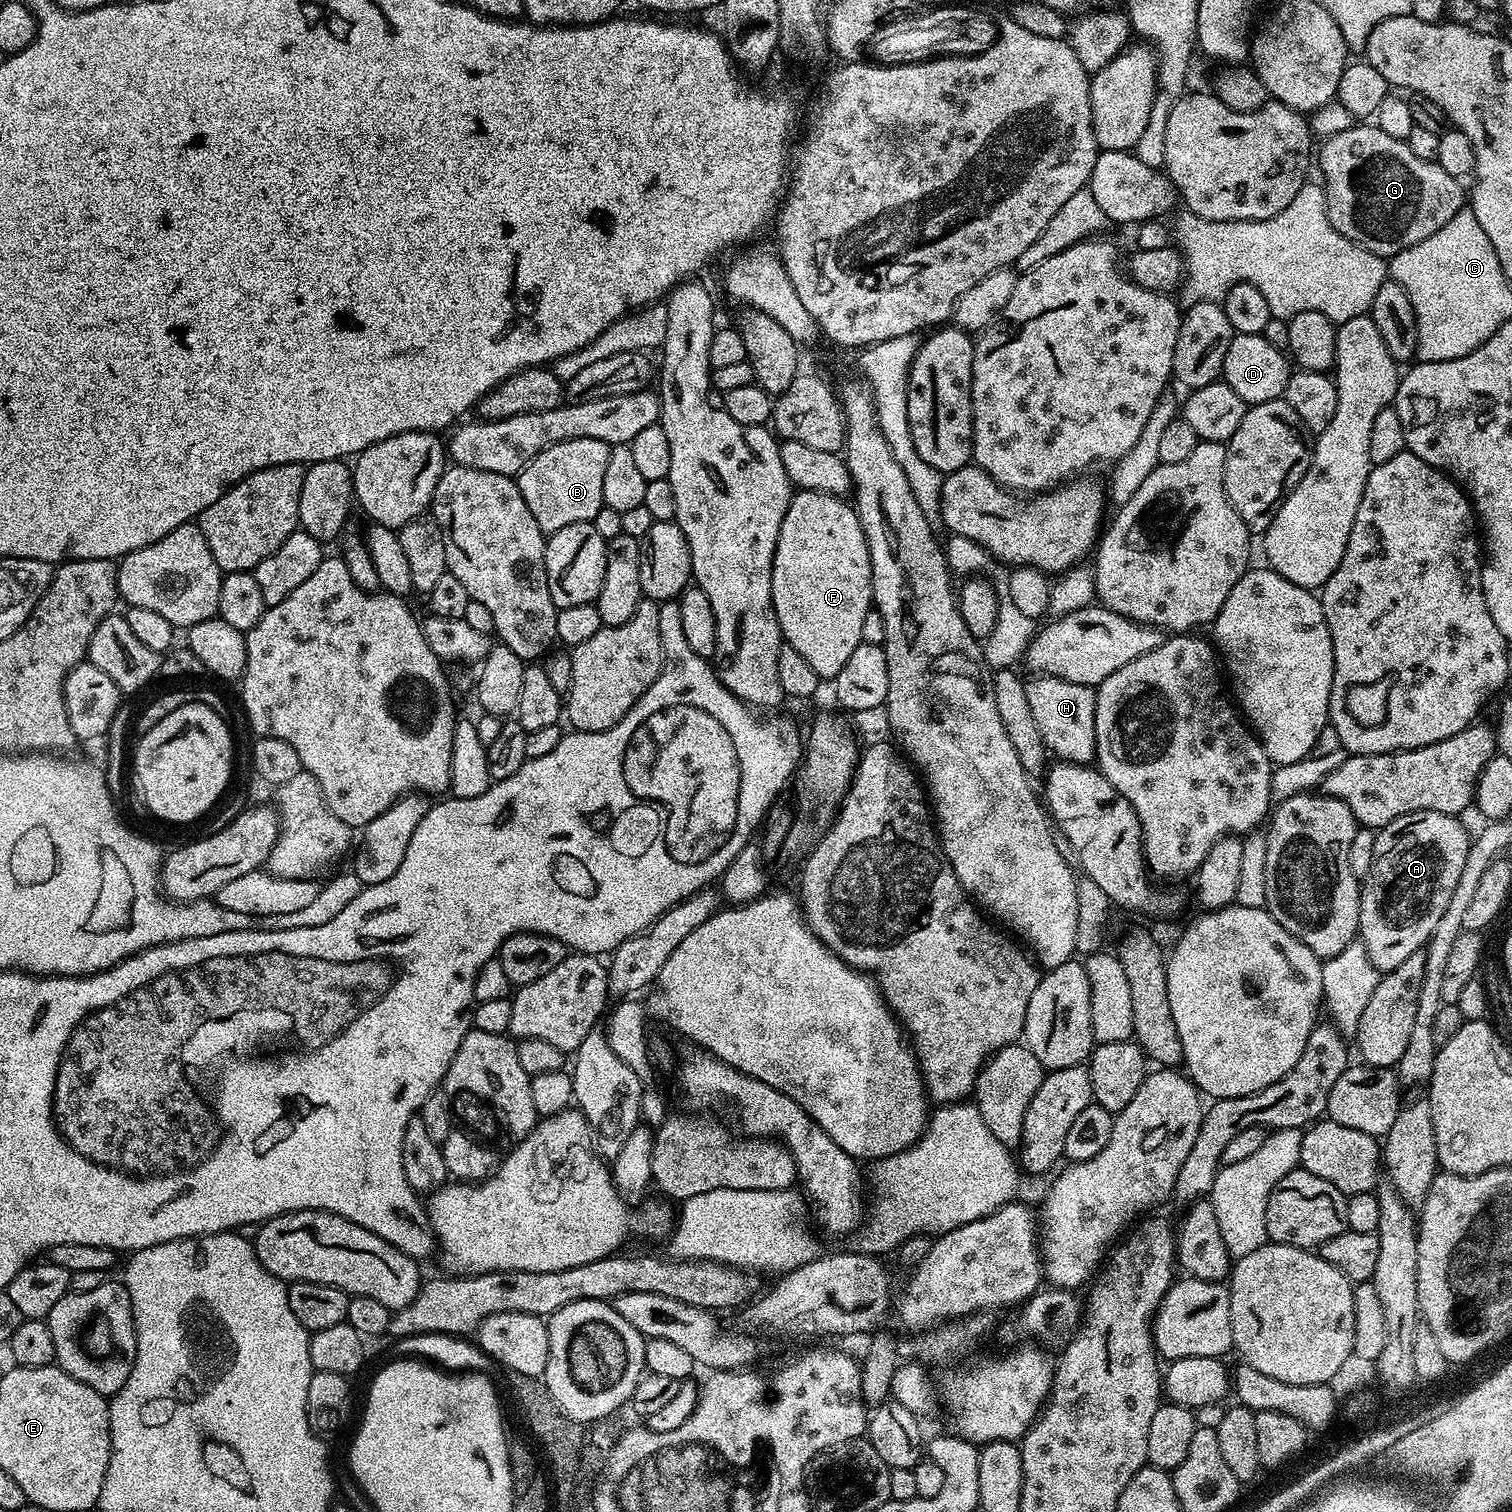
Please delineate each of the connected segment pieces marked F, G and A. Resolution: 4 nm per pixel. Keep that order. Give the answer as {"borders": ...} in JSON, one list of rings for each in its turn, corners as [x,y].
{"borders":[[[[803,490],[797,491],[793,495],[790,506],[786,510],[786,516],[782,518],[782,526],[778,530],[778,546],[774,550],[772,601],[774,602],[776,617],[780,623],[783,643],[790,645],[794,650],[798,650],[798,654],[802,654],[802,658],[806,658],[807,664],[814,669],[814,674],[820,676],[821,681],[835,681],[838,670],[842,670],[842,666],[846,666],[850,654],[854,654],[854,650],[858,650],[858,646],[862,642],[862,625],[866,622],[866,614],[873,611],[874,608],[872,602],[872,563],[868,553],[868,543],[864,537],[864,531],[855,507],[847,499],[831,496],[825,492],[805,492]]],[[[1356,122],[1351,128],[1342,130],[1342,134],[1334,134],[1327,137],[1323,141],[1324,144],[1318,148],[1318,164],[1320,160],[1320,172],[1324,175],[1322,179],[1322,187],[1324,189],[1324,197],[1326,198],[1326,206],[1328,207],[1328,217],[1334,226],[1334,230],[1338,230],[1338,234],[1342,234],[1346,238],[1350,238],[1356,244],[1361,244],[1366,250],[1370,250],[1374,254],[1385,258],[1391,258],[1394,254],[1398,254],[1402,250],[1406,250],[1410,246],[1414,246],[1418,242],[1422,242],[1422,238],[1430,238],[1430,234],[1434,234],[1434,230],[1442,230],[1442,226],[1446,226],[1446,222],[1450,222],[1450,218],[1454,218],[1460,213],[1460,209],[1466,204],[1466,188],[1464,188],[1459,179],[1450,174],[1446,174],[1446,170],[1442,170],[1442,166],[1434,160],[1426,158],[1418,158],[1418,154],[1414,154],[1414,150],[1410,150],[1407,140],[1399,140],[1398,138],[1390,138],[1390,134],[1382,134],[1382,130],[1377,128],[1372,122]]],[[[1415,812],[1406,814],[1402,818],[1394,818],[1385,828],[1376,832],[1376,841],[1374,842],[1374,862],[1370,862],[1368,875],[1363,877],[1362,887],[1360,890],[1360,931],[1358,940],[1365,946],[1366,954],[1369,955],[1370,962],[1376,967],[1380,974],[1394,970],[1410,958],[1410,954],[1421,951],[1427,945],[1432,936],[1438,920],[1442,917],[1443,911],[1446,910],[1447,903],[1450,902],[1451,894],[1458,885],[1458,878],[1462,875],[1462,866],[1465,865],[1466,856],[1470,843],[1470,833],[1460,825],[1461,821],[1454,816],[1438,814],[1437,812]]]]}

